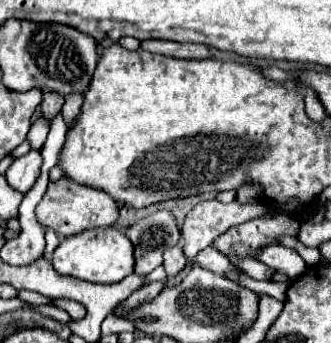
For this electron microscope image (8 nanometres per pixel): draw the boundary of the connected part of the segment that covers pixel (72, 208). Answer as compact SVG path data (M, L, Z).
M62 177L58 181L48 183L48 189L46 189L42 201L36 205L36 219L40 225L54 229L58 235L70 237L70 235L82 233L86 229L114 225L120 215L118 211L120 211L118 203L108 193L102 193L100 189L94 189L88 185L78 185L76 181Z

